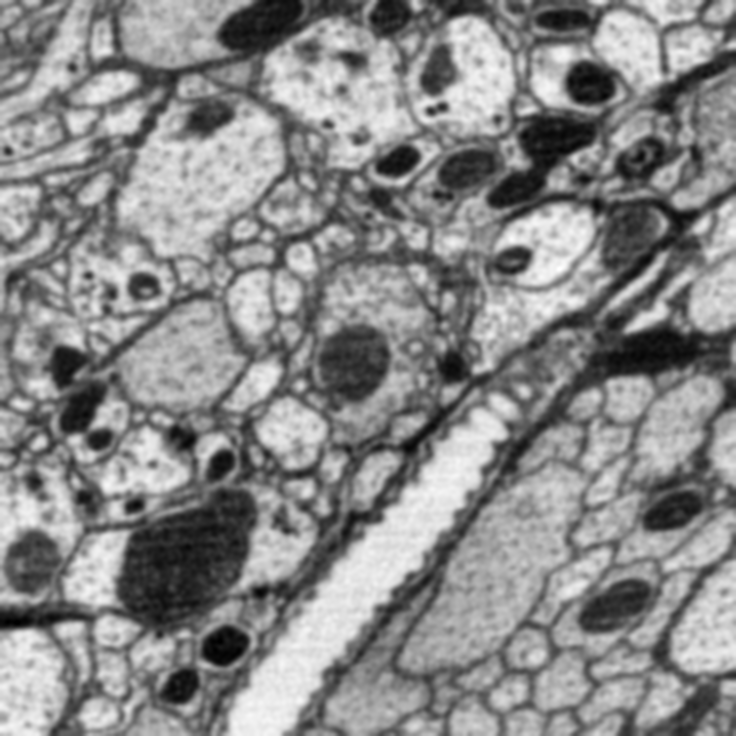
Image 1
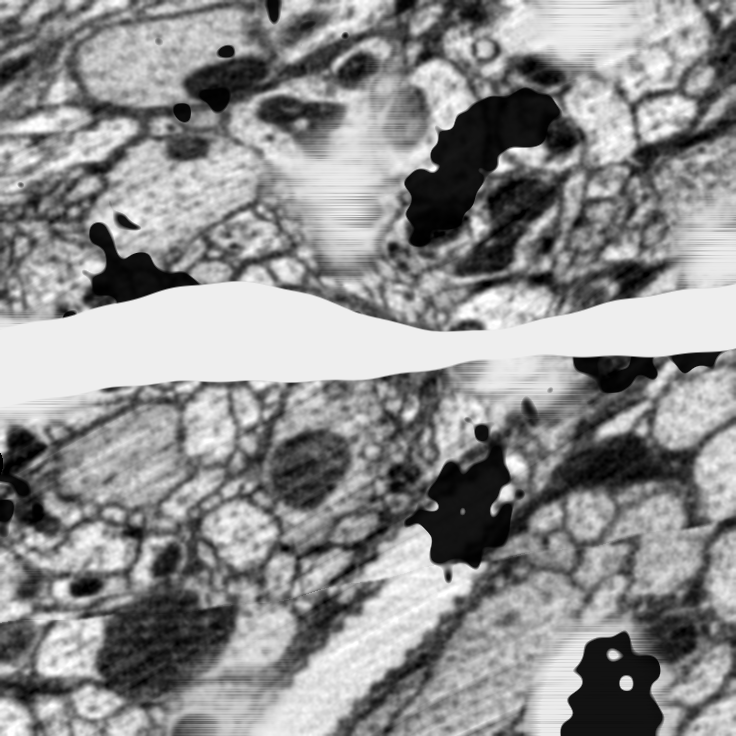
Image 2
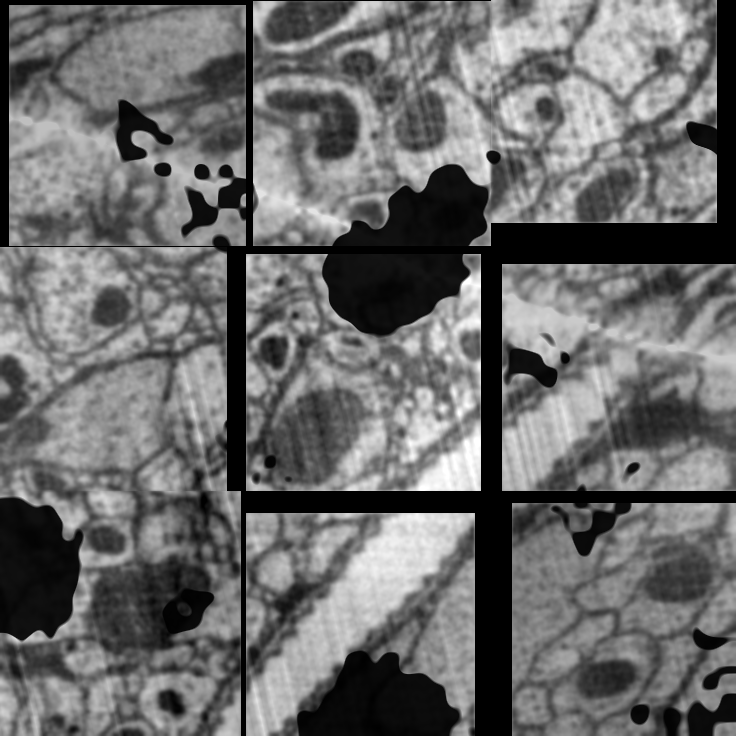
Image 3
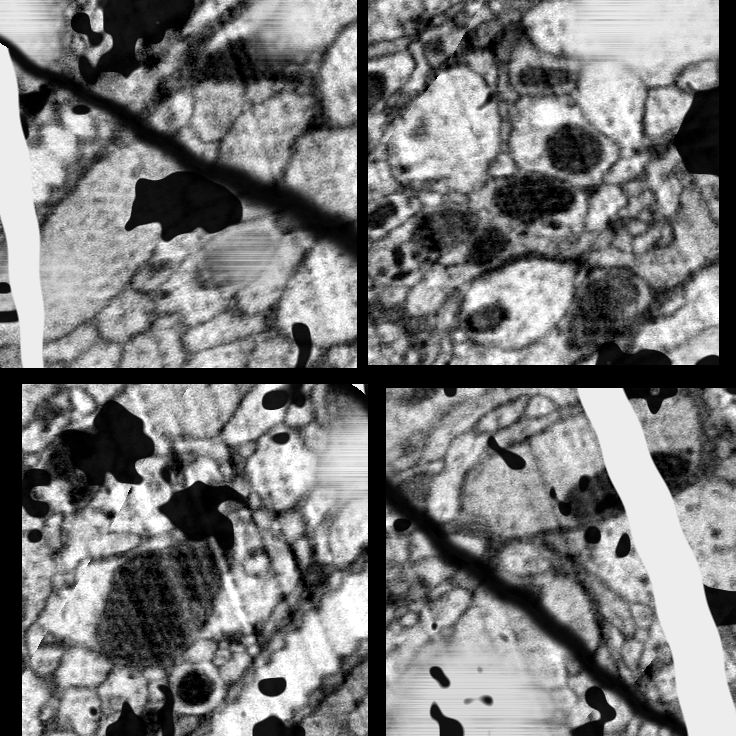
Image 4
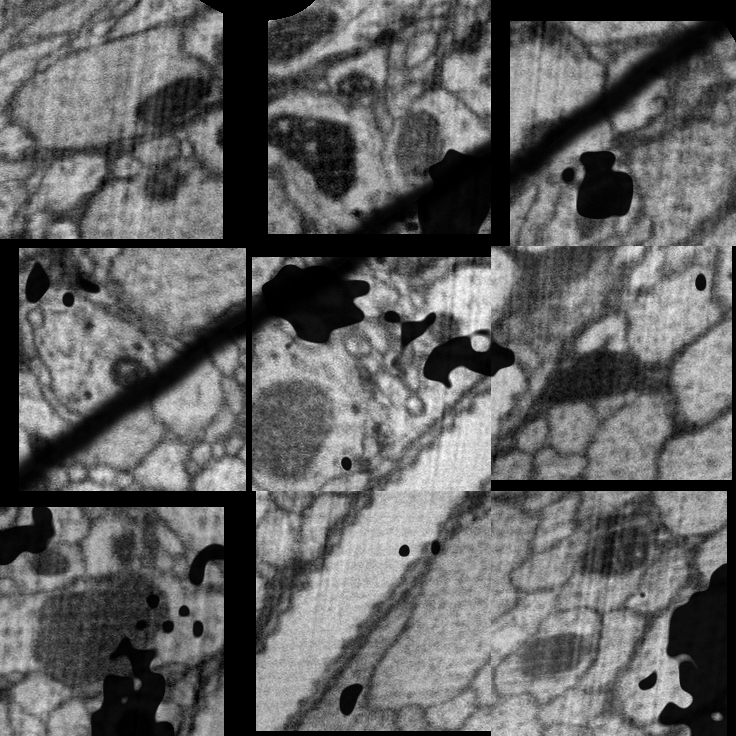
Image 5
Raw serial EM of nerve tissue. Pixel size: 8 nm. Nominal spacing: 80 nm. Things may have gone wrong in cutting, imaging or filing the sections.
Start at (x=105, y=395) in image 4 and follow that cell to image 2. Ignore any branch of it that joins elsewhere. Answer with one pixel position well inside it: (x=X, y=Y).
(x=78, y=419)

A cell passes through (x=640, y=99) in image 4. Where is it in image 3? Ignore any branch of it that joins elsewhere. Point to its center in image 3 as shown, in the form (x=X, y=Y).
(x=592, y=116)

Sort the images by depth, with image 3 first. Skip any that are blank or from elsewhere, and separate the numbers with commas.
3, 5, 2, 1, 4

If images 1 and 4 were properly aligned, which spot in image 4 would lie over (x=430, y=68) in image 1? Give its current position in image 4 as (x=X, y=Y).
(x=414, y=121)

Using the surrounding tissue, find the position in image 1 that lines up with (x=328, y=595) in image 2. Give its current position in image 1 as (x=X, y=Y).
(x=343, y=501)

